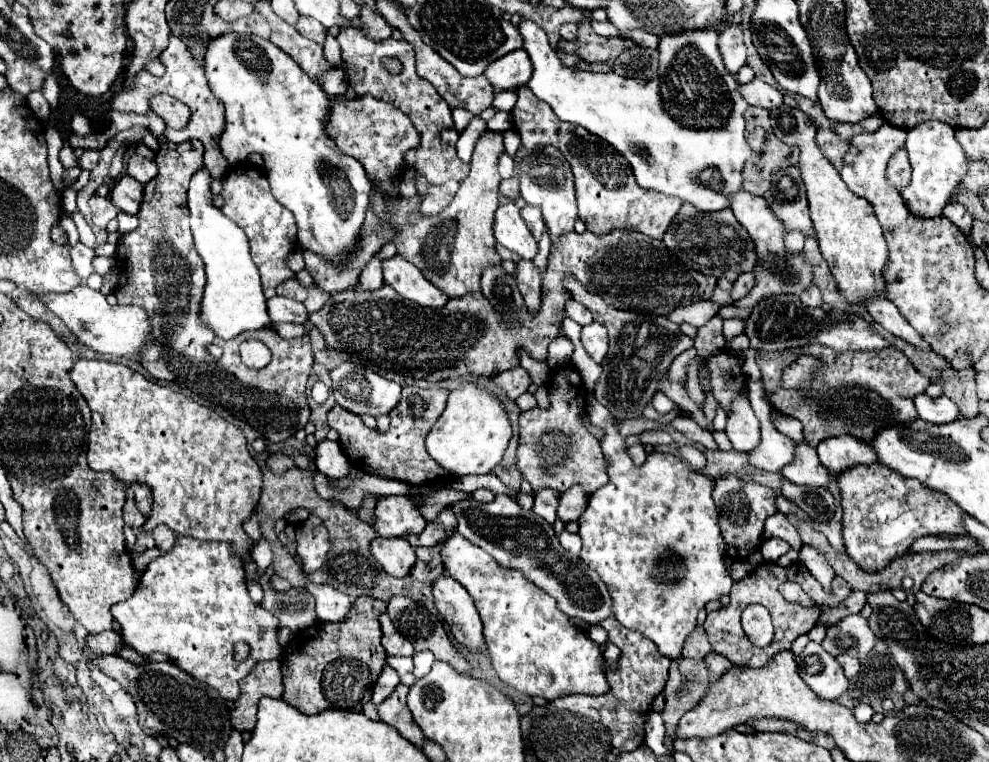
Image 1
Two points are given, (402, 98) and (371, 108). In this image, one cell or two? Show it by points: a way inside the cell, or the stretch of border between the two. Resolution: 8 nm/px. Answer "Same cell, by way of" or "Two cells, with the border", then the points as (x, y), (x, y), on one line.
Two cells, with the border (355, 97), (370, 95), (378, 100), (389, 102), (410, 118), (414, 128), (420, 133), (421, 142), (418, 149), (409, 151), (406, 155)

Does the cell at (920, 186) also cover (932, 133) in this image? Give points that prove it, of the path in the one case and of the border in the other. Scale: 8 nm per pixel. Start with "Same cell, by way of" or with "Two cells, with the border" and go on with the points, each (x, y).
Same cell, by way of (925, 160)

